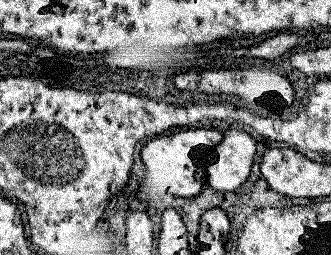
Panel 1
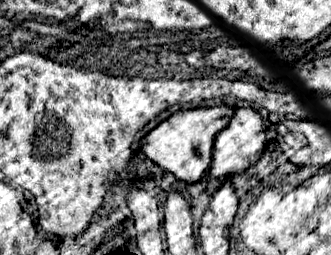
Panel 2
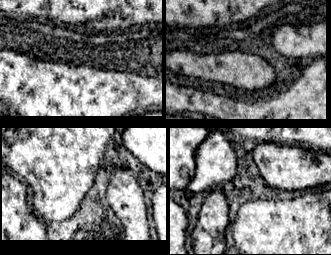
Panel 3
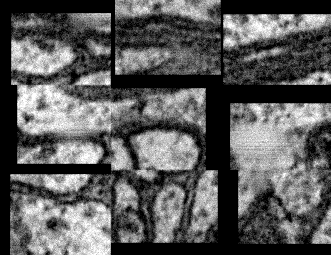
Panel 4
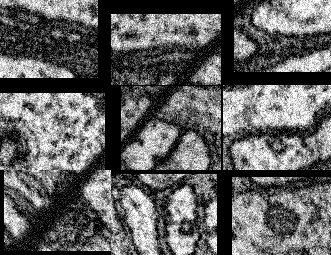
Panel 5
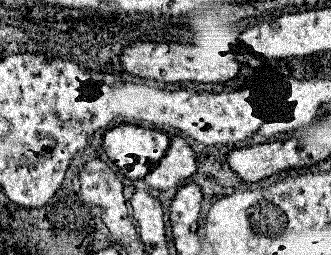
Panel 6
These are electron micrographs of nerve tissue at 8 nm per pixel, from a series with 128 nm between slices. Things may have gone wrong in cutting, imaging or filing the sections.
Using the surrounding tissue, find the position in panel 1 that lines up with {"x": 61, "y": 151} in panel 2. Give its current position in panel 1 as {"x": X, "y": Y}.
{"x": 55, "y": 158}

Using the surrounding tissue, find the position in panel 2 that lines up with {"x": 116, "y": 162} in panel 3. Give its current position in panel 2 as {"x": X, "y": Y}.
{"x": 122, "y": 168}

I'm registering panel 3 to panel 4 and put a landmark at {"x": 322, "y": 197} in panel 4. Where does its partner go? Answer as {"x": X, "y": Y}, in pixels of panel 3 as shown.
{"x": 27, "y": 193}

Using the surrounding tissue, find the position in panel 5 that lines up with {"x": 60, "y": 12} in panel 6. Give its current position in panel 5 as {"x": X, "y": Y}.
{"x": 59, "y": 14}

